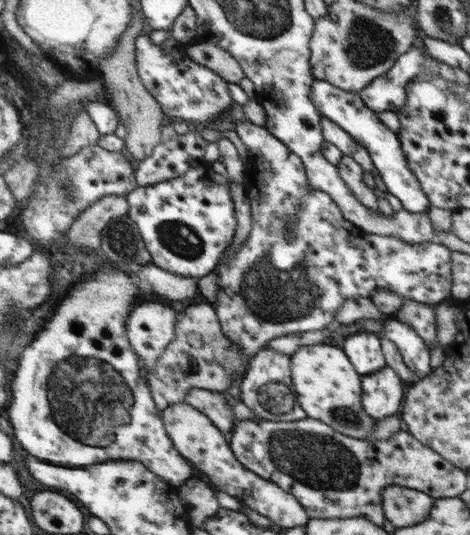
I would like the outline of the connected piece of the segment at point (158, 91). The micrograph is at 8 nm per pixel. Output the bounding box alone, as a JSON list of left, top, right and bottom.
[137,35,235,123]

